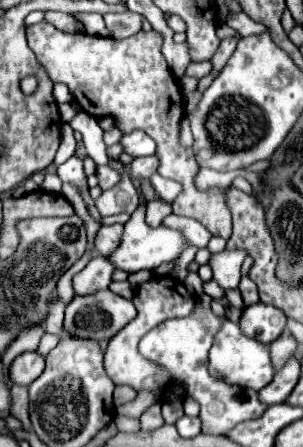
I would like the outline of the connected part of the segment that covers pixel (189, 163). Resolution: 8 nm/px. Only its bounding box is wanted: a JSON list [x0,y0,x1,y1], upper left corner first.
[26,23,232,239]

